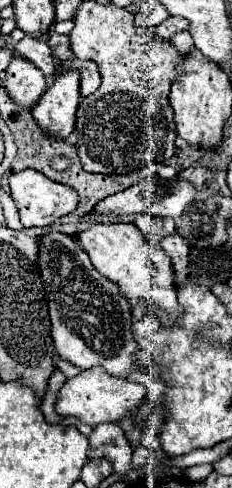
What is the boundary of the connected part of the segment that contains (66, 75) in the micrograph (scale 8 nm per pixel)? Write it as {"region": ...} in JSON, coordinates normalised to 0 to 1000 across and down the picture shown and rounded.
{"region":[[[254,141],[185,199],[168,199],[168,207],[142,215],[159,256],[228,281],[289,285],[323,260],[341,199],[341,141]]]}

